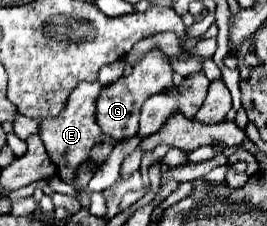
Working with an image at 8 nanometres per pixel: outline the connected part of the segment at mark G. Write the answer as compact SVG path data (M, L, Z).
M153 48L141 56L141 60L133 66L129 76L121 76L117 82L101 88L97 102L95 102L95 120L97 120L99 128L103 130L103 134L107 134L109 138L117 138L117 140L131 138L137 134L135 126L139 122L141 104L149 96L171 90L171 88L173 88L173 70L169 66L169 60L165 58L165 54L161 50Z

